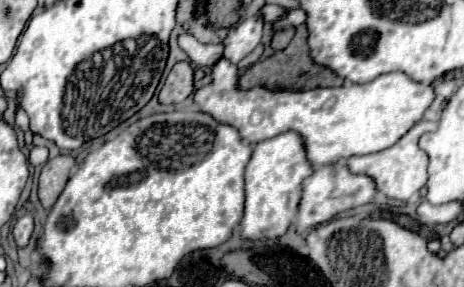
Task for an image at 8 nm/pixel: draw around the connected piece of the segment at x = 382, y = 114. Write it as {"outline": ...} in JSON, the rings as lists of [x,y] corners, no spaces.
{"outline":[[[221,58],[213,70],[211,70],[211,82],[197,88],[193,94],[195,104],[199,106],[201,112],[207,112],[209,116],[213,116],[217,122],[233,126],[239,130],[241,138],[247,140],[249,144],[257,144],[263,140],[269,140],[273,136],[279,136],[283,132],[297,132],[303,138],[305,144],[305,154],[307,154],[307,162],[315,168],[315,166],[325,166],[325,164],[333,164],[357,154],[371,154],[371,152],[379,152],[385,150],[389,146],[393,146],[393,142],[397,142],[415,122],[421,120],[423,112],[429,108],[429,104],[433,102],[435,94],[431,86],[413,82],[409,76],[401,74],[401,72],[391,72],[391,74],[381,74],[375,80],[367,82],[367,84],[353,84],[353,82],[345,82],[339,88],[313,88],[313,90],[269,90],[265,86],[255,86],[249,90],[241,90],[239,88],[239,68],[235,64],[231,64],[229,60]]]}

